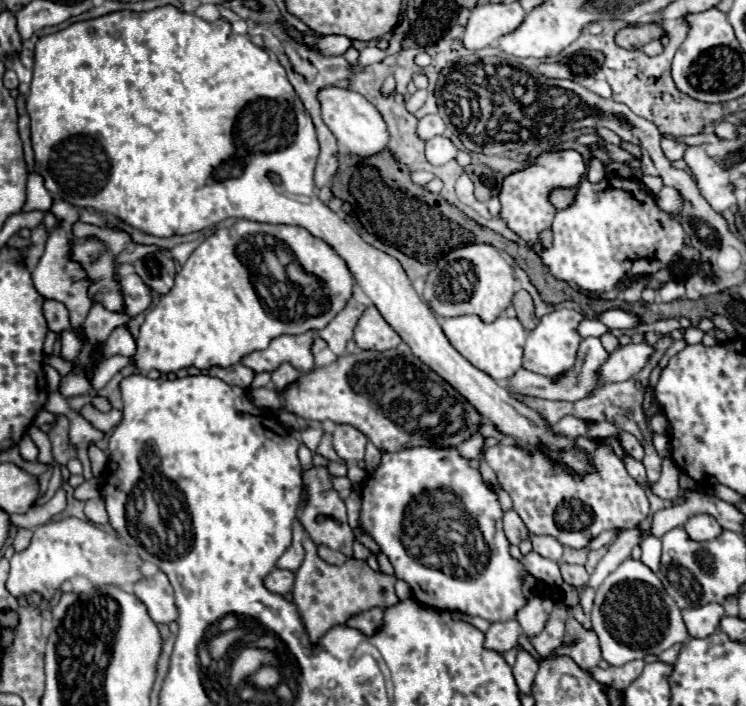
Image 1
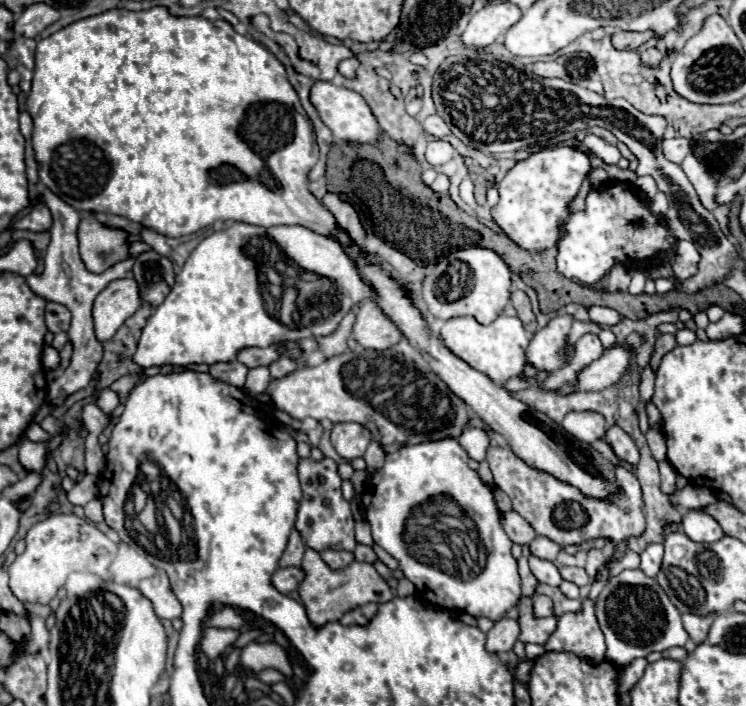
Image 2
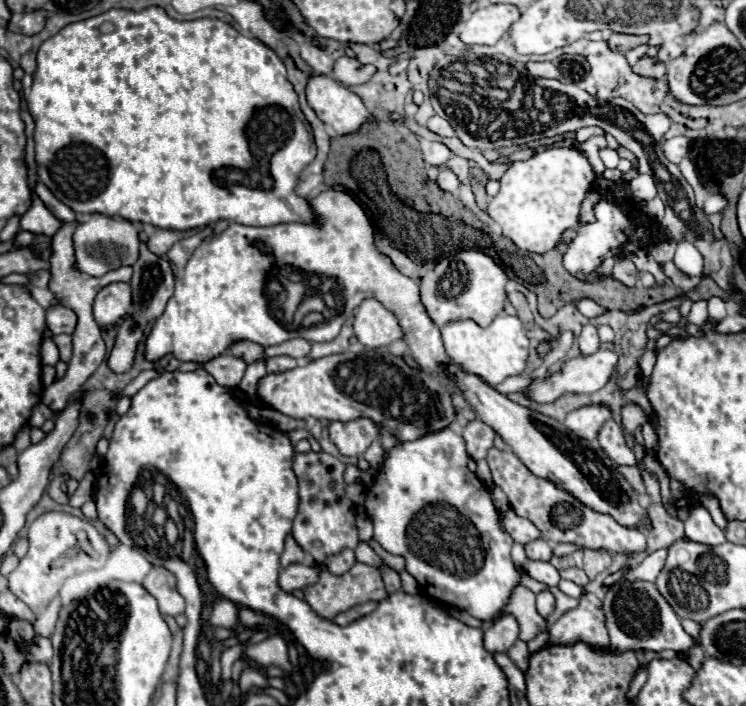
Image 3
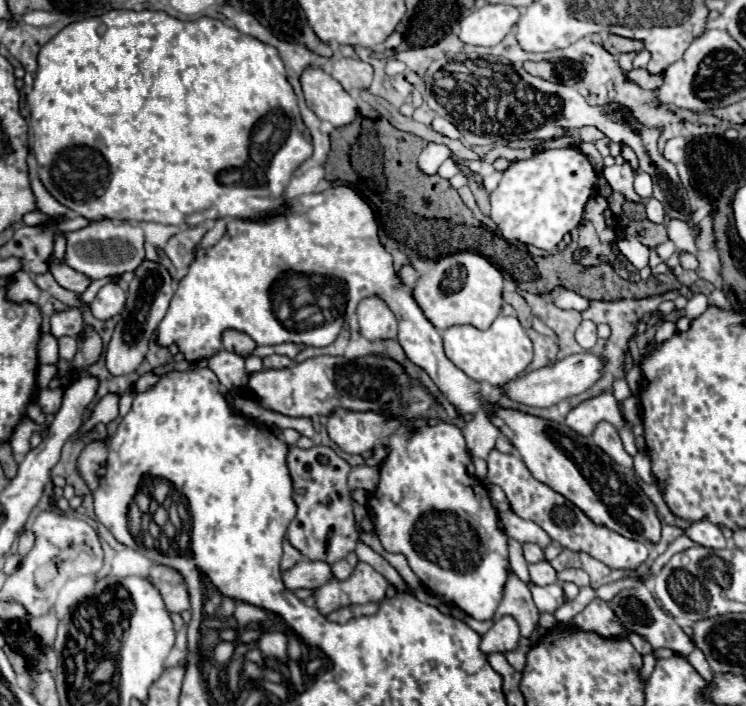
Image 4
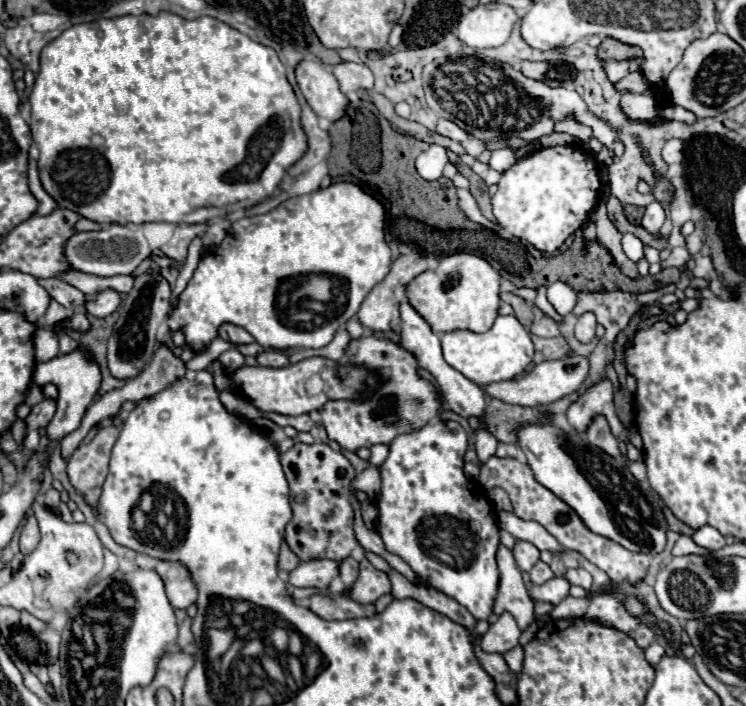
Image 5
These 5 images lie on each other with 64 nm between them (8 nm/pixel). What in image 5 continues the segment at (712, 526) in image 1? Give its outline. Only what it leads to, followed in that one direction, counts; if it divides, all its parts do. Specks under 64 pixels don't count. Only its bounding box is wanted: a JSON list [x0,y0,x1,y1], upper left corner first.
[692,524,726,552]

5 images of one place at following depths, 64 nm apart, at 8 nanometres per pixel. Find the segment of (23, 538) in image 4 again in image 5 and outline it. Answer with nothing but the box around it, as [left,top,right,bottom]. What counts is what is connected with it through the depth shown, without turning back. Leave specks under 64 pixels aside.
[20,514,40,556]

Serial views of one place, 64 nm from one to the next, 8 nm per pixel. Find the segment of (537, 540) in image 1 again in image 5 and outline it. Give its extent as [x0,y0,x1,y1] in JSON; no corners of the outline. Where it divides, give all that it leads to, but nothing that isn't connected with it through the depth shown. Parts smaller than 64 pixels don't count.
[512,540,540,572]

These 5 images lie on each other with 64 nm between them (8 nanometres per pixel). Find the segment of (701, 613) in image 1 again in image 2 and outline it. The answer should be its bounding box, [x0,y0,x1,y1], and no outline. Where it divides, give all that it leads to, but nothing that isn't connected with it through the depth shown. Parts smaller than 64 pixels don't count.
[682,612,716,644]

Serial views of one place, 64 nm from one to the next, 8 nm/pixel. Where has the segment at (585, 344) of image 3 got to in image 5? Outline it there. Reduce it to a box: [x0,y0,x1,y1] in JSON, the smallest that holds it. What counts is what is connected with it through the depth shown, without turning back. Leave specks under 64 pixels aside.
[574,314,596,344]

